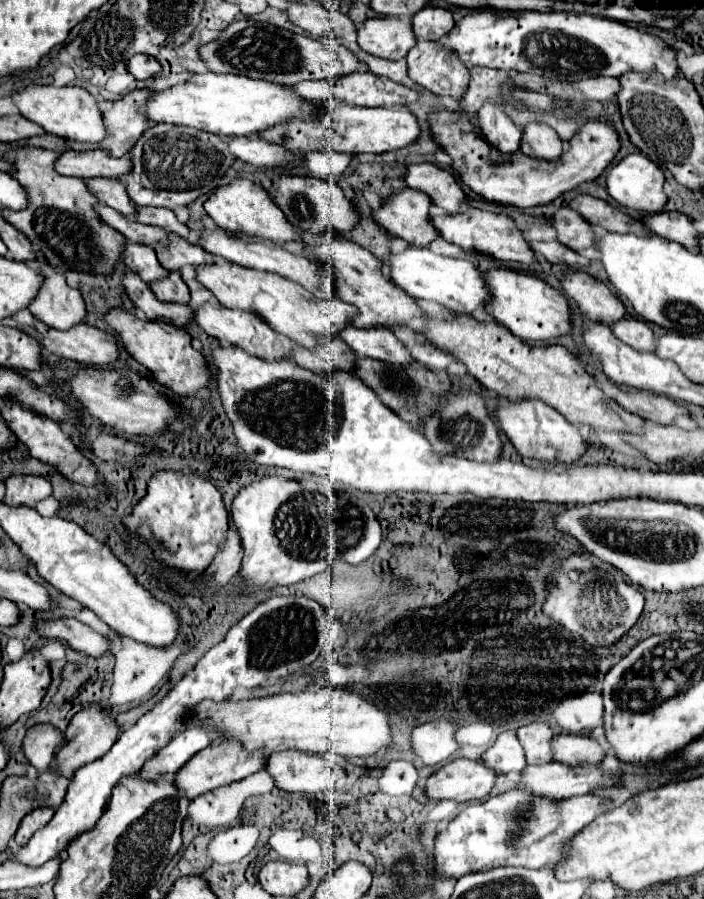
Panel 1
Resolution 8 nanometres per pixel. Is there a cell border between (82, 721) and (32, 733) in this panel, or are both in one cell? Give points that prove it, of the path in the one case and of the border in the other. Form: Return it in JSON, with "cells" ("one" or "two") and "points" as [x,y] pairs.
{"cells":"two","points":[[51,768],[54,763],[54,757],[57,753],[58,747],[60,747],[60,745],[62,745],[62,743],[64,742],[64,733]]}

